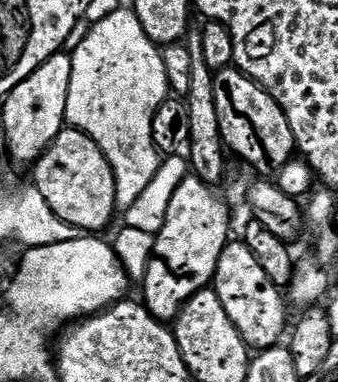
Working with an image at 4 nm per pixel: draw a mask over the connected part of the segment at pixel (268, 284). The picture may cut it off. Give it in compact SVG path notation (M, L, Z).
M244 242L227 244L220 254L220 262L216 266L216 274L212 281L214 293L224 302L224 310L228 310L228 318L232 318L232 326L240 330L247 348L261 350L275 347L278 340L287 335L286 304L282 301L283 289L277 288L264 274L260 262L252 255L252 250Z

